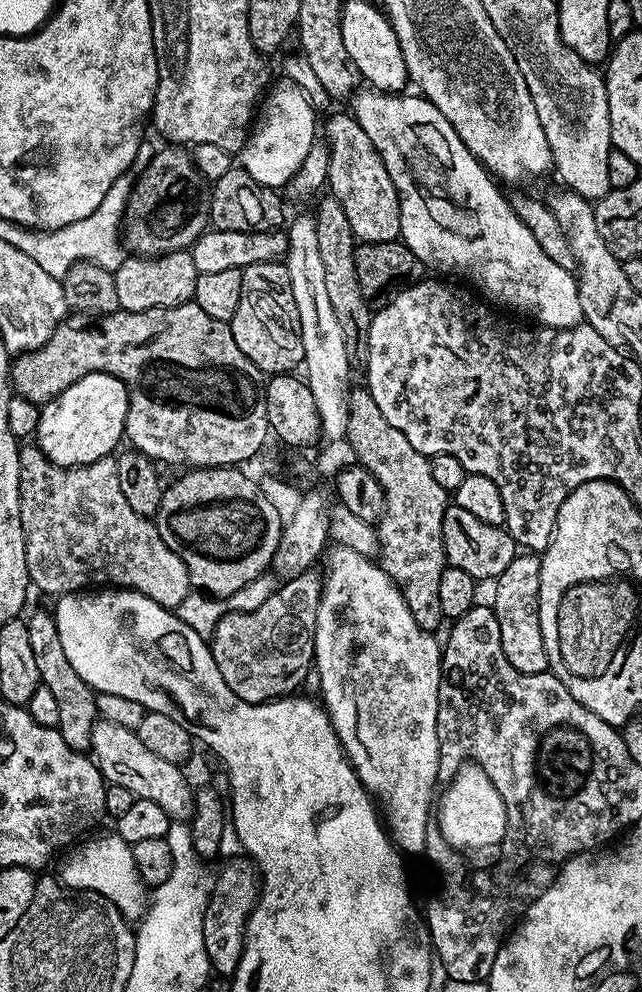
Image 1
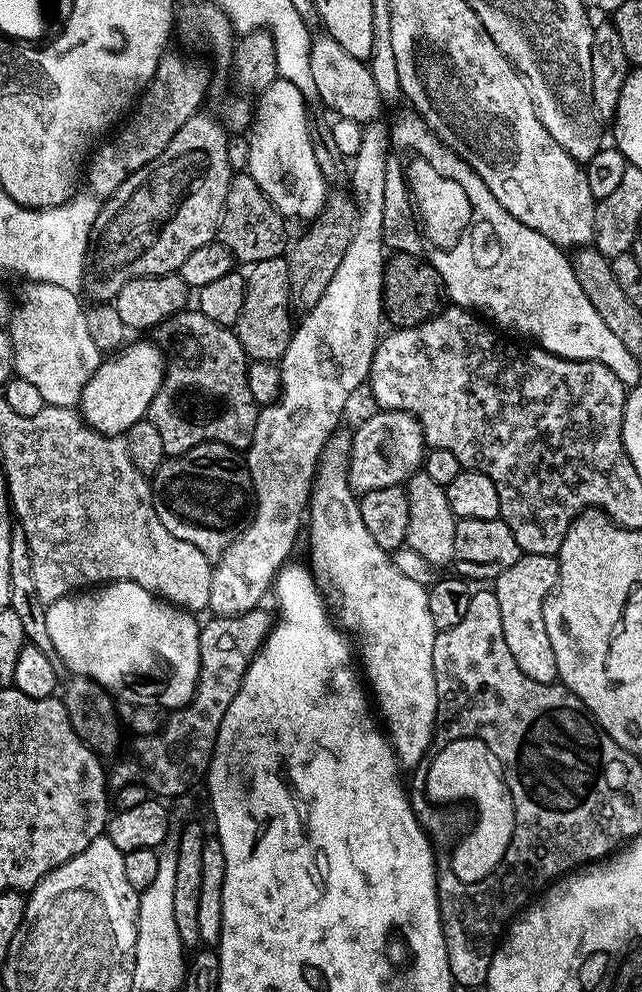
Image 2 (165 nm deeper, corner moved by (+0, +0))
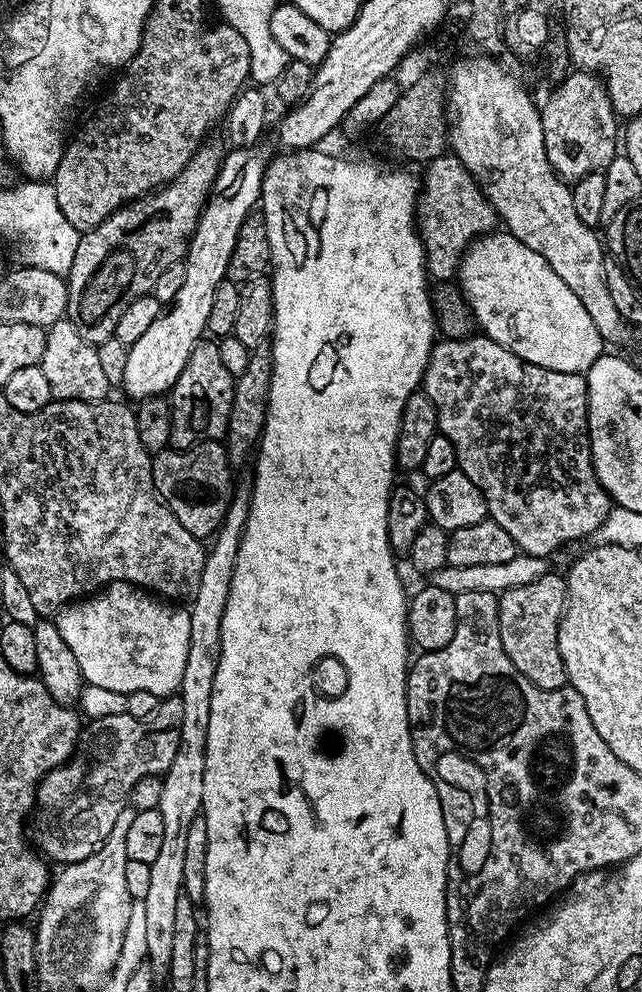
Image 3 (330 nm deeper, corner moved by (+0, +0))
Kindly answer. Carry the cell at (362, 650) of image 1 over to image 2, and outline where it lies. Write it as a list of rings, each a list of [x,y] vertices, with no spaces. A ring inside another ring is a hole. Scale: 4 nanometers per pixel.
[[[347,431],[333,432],[332,437],[324,443],[316,475],[312,477],[310,507],[306,512],[306,536],[308,532],[308,544],[312,547],[310,571],[326,593],[327,603],[339,627],[358,641],[358,664],[362,669],[367,691],[374,701],[375,711],[382,721],[383,731],[392,741],[397,762],[401,769],[413,770],[425,763],[429,755],[428,747],[432,744],[432,731],[435,728],[437,731],[438,728],[434,678],[434,642],[438,629],[434,626],[434,618],[430,618],[428,588],[406,578],[406,574],[402,574],[398,566],[394,566],[391,555],[384,552],[378,542],[374,542],[373,536],[362,523],[358,496],[348,485],[351,442],[351,435]]]

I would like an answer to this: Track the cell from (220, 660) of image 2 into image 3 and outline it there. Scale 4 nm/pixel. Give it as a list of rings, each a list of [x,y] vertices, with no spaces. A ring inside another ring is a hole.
[[[168,698],[161,703],[158,718],[154,718],[151,724],[143,724],[138,722],[138,718],[130,718],[128,712],[88,720],[83,725],[80,742],[76,745],[72,757],[62,766],[46,773],[36,788],[34,821],[36,820],[37,845],[35,844],[35,847],[49,861],[57,860],[57,865],[60,866],[77,864],[90,858],[90,854],[94,854],[107,842],[110,830],[114,830],[114,822],[118,822],[118,814],[122,814],[122,810],[128,807],[128,795],[134,782],[147,776],[163,777],[164,769],[170,766],[174,758],[174,750],[180,741],[181,718],[179,699]]]

